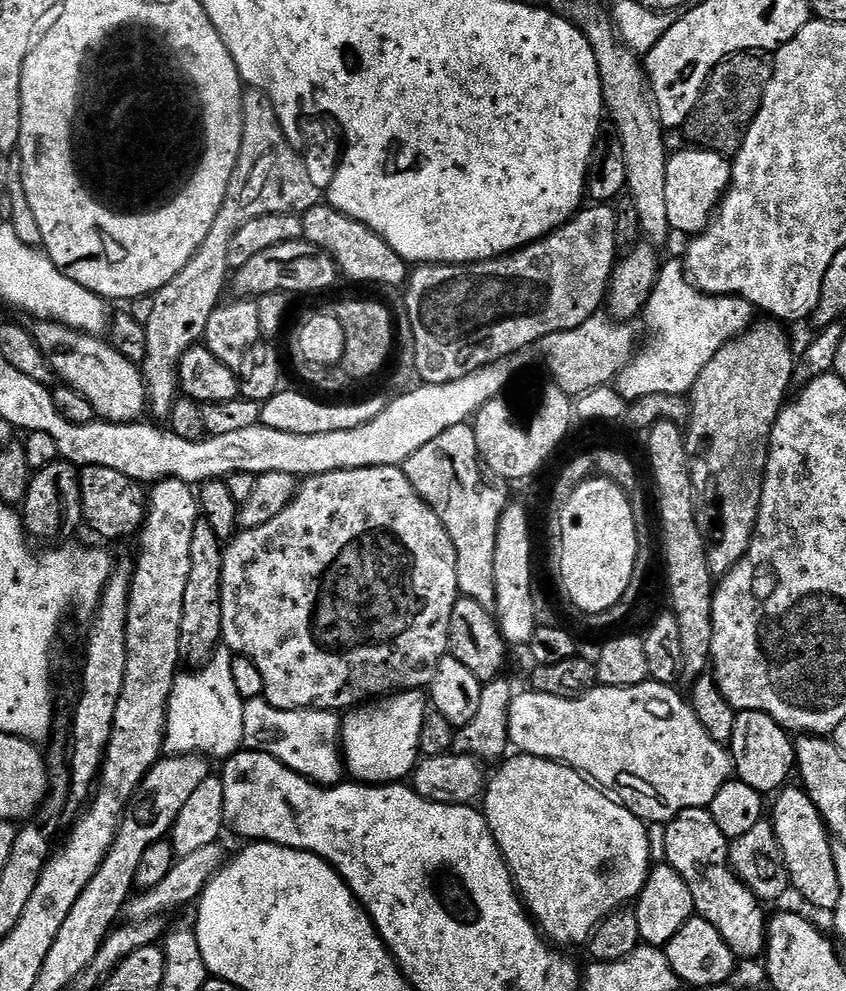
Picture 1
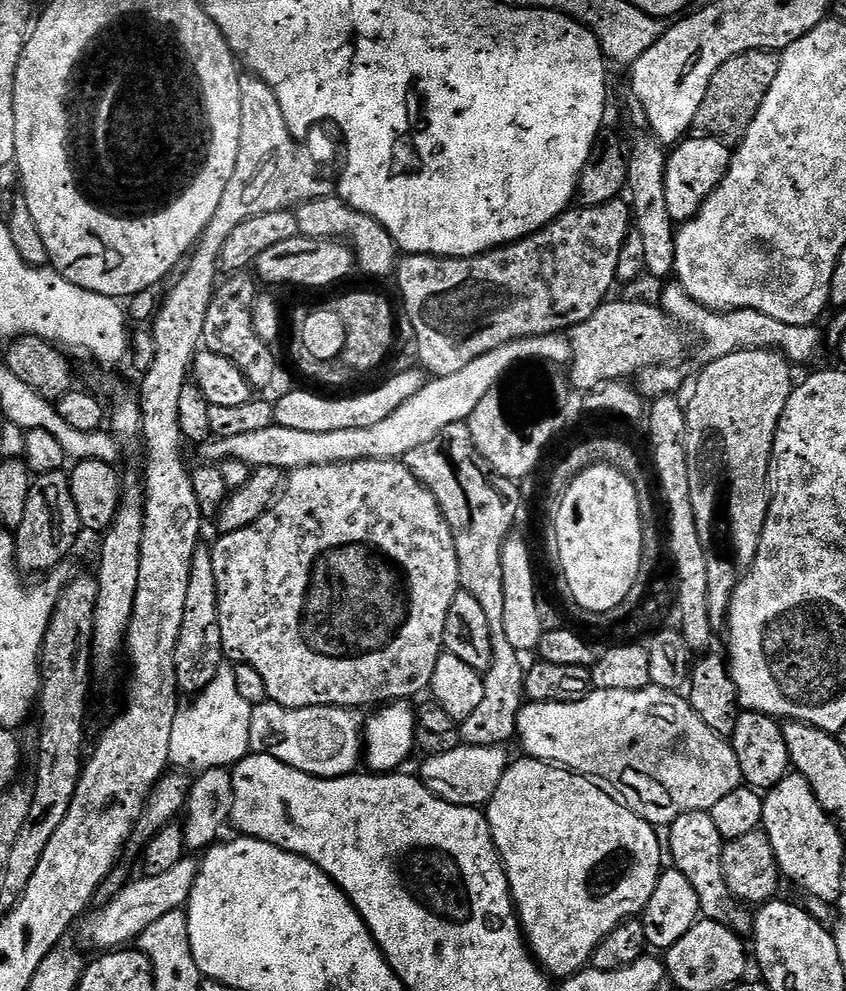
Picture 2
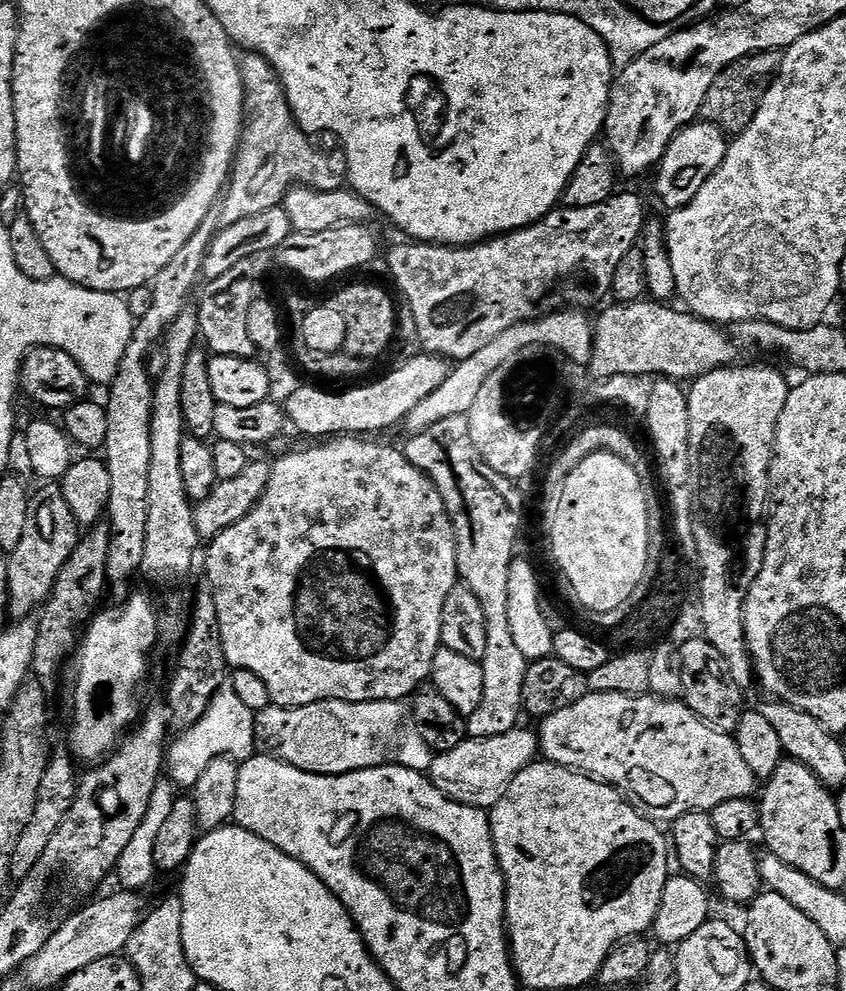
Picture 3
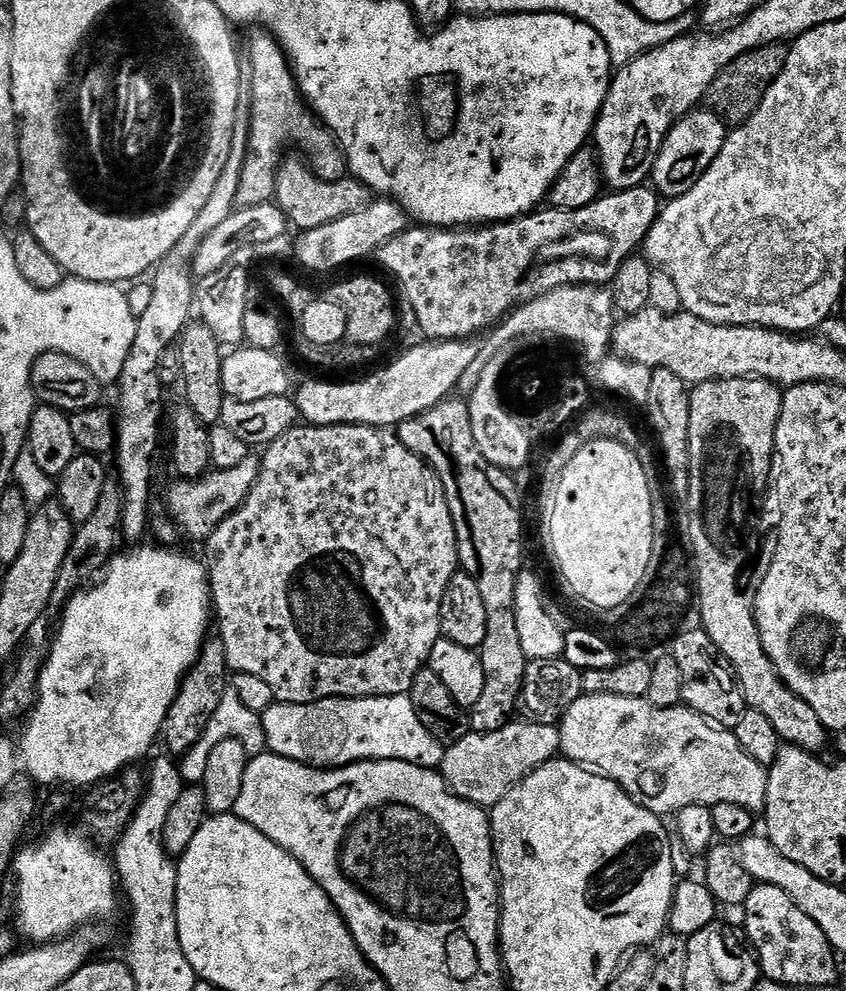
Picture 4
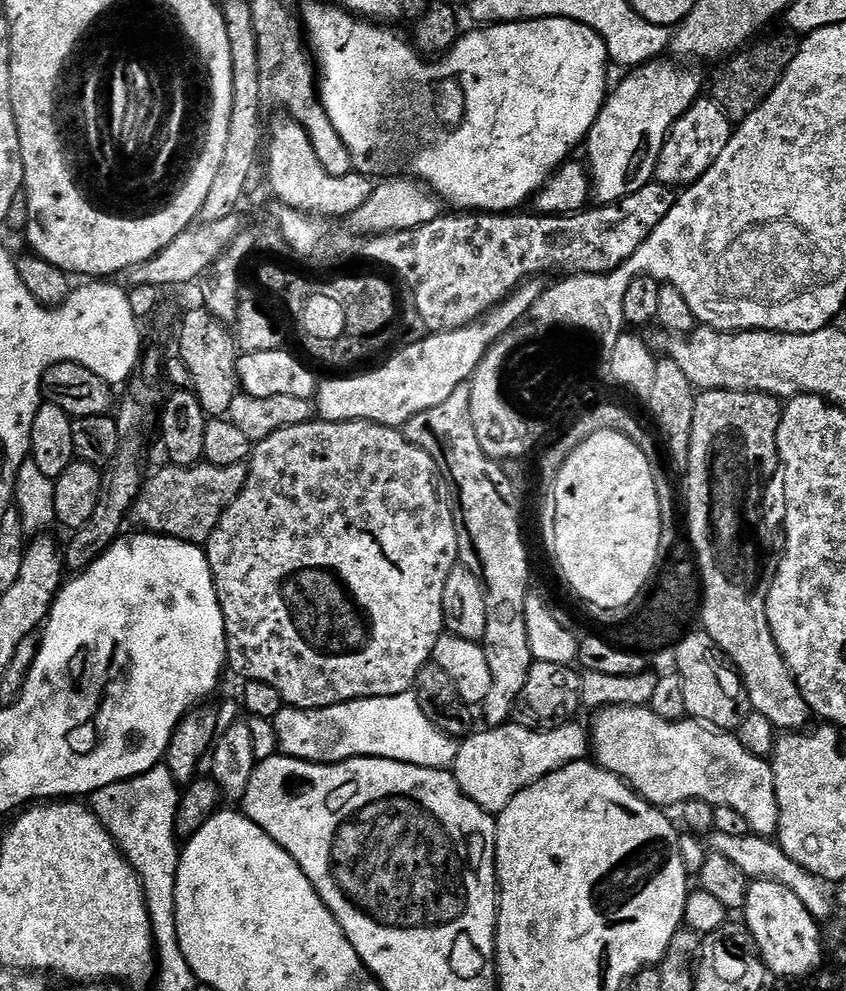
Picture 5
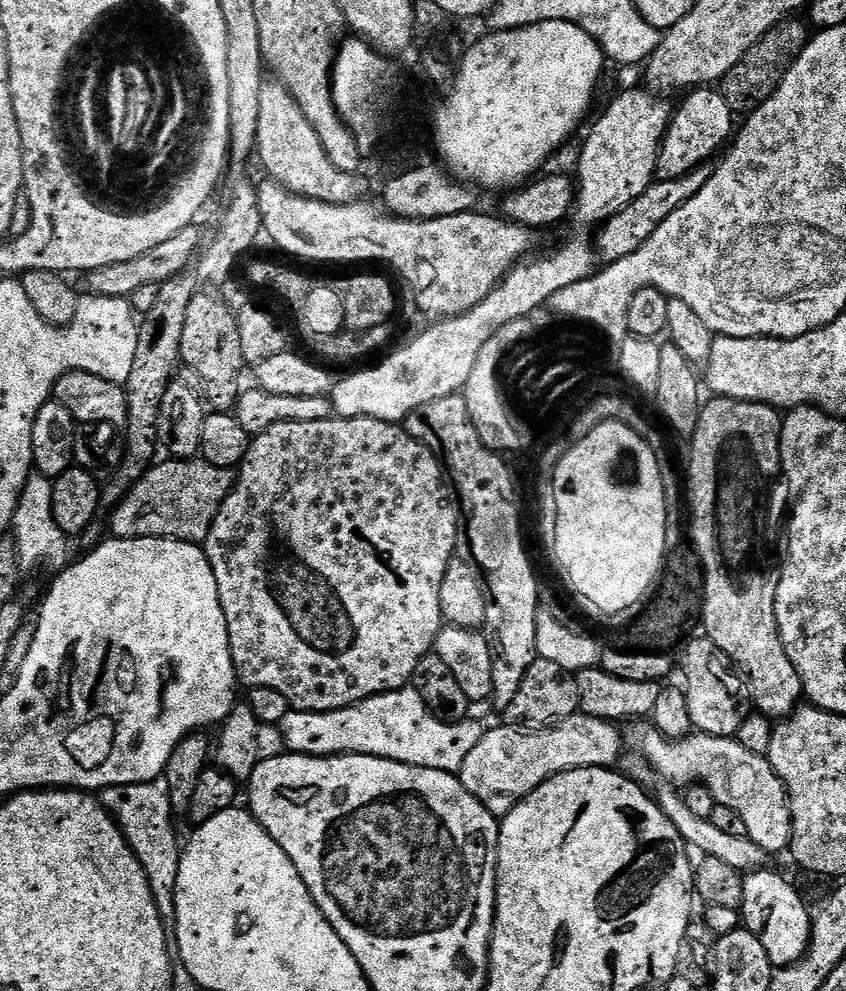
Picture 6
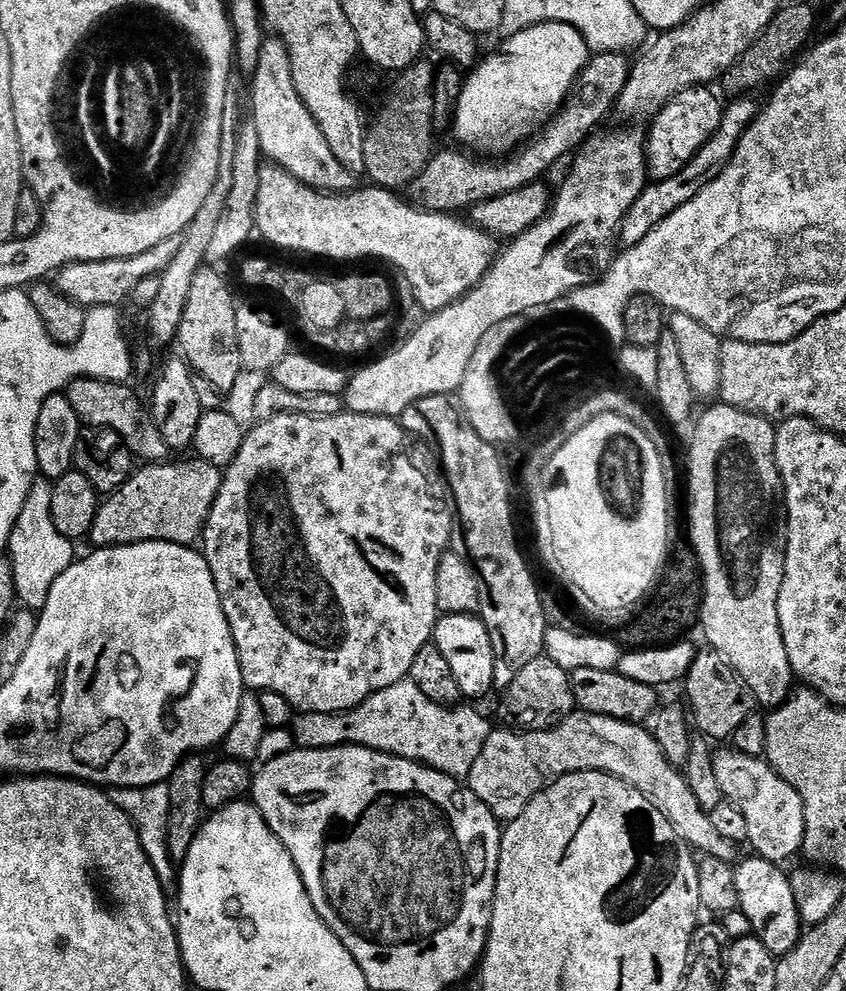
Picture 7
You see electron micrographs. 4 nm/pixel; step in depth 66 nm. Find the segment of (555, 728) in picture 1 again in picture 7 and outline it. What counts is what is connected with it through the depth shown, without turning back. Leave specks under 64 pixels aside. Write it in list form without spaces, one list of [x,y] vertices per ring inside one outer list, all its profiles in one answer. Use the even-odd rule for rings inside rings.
[[[727,751],[713,755],[714,775],[718,786],[722,786],[725,801],[738,806],[746,818],[751,851],[778,865],[783,865],[791,856],[799,857],[804,846],[804,807],[798,790],[783,780],[767,759]]]

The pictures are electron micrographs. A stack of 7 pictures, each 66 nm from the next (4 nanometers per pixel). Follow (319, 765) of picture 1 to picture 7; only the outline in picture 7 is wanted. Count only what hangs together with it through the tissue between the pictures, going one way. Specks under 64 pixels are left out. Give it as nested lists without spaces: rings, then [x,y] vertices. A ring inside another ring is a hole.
[[[405,678],[366,698],[366,702],[348,712],[336,712],[333,716],[317,712],[297,715],[294,720],[294,740],[301,748],[342,748],[356,744],[359,748],[372,748],[376,752],[387,752],[389,756],[401,756],[418,764],[427,764],[429,768],[436,768],[448,776],[467,778],[474,762],[478,762],[478,754],[482,754],[482,746],[486,746],[490,725],[482,713],[464,707],[438,706],[438,702],[430,702],[430,698],[426,698],[426,694],[422,694],[422,690],[414,686],[411,678]]]

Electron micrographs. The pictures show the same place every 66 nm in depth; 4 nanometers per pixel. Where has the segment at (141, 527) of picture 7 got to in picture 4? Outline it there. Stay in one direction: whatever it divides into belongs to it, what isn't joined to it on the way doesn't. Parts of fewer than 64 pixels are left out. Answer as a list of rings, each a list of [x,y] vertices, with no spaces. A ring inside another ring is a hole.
[[[249,454],[246,462],[242,462],[239,466],[234,466],[234,470],[212,470],[208,475],[201,477],[199,480],[181,479],[180,484],[176,484],[168,492],[168,508],[172,511],[171,519],[178,525],[179,531],[184,532],[188,536],[200,542],[206,542],[212,535],[216,533],[219,524],[225,524],[231,516],[243,507],[248,495],[260,478],[261,461],[255,455]]]

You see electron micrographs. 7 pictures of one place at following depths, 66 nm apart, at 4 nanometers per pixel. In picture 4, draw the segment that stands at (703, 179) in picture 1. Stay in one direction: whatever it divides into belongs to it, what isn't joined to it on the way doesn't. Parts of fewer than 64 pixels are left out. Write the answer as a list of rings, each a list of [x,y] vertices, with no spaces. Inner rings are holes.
[[[693,110],[681,118],[668,132],[664,146],[654,164],[650,180],[655,191],[668,200],[677,200],[685,196],[710,170],[710,166],[722,154],[724,144],[728,141],[729,129],[723,120],[711,110]]]

